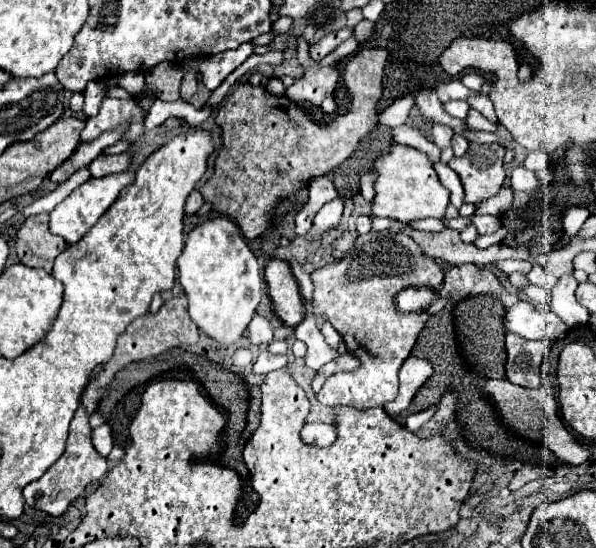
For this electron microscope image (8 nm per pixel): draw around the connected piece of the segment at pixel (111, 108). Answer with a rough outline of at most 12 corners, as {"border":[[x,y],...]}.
{"border":[[104,97],[98,115],[80,133],[90,143],[124,127],[122,139],[144,139],[148,111],[130,99]]}

